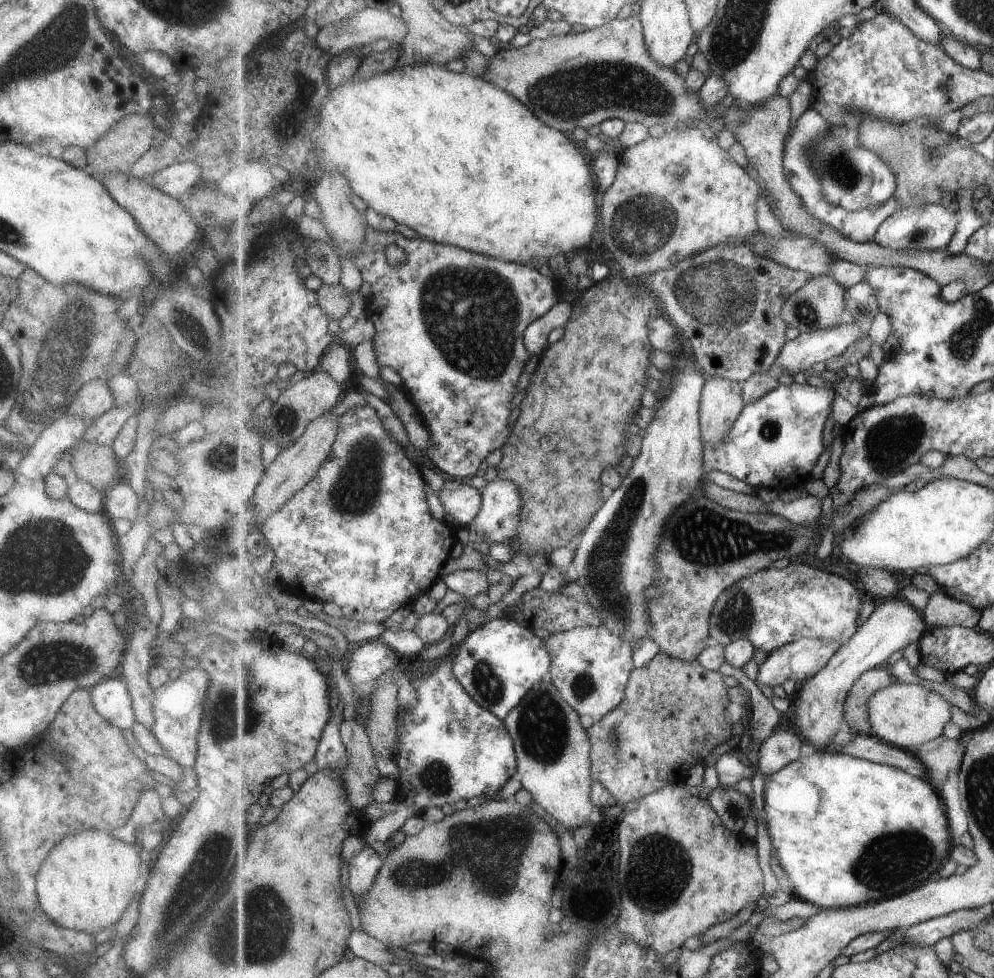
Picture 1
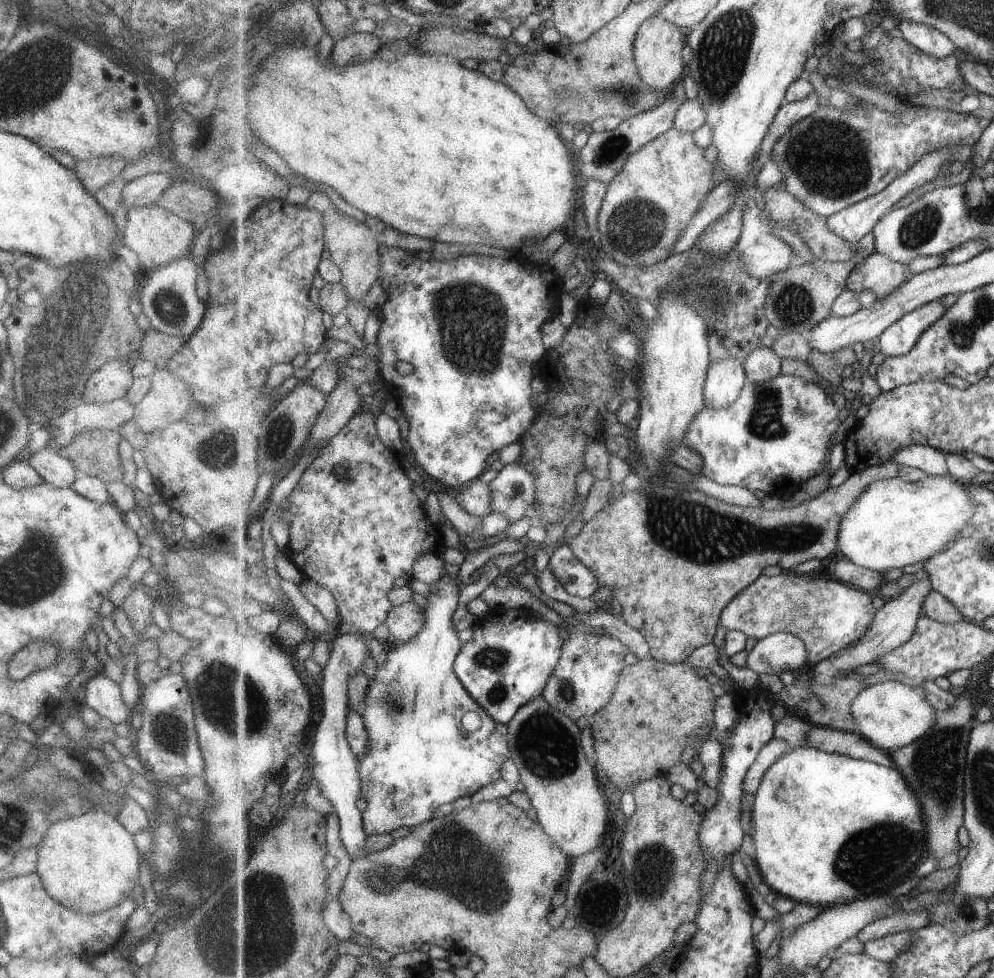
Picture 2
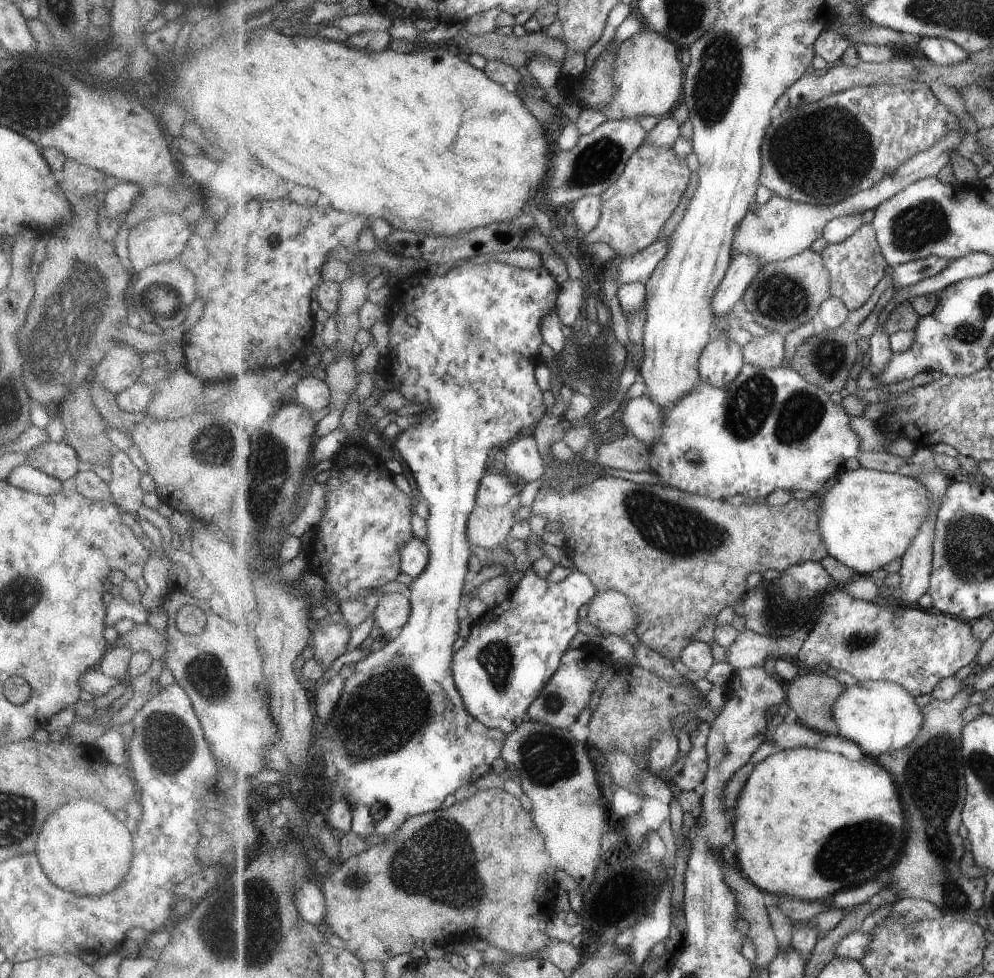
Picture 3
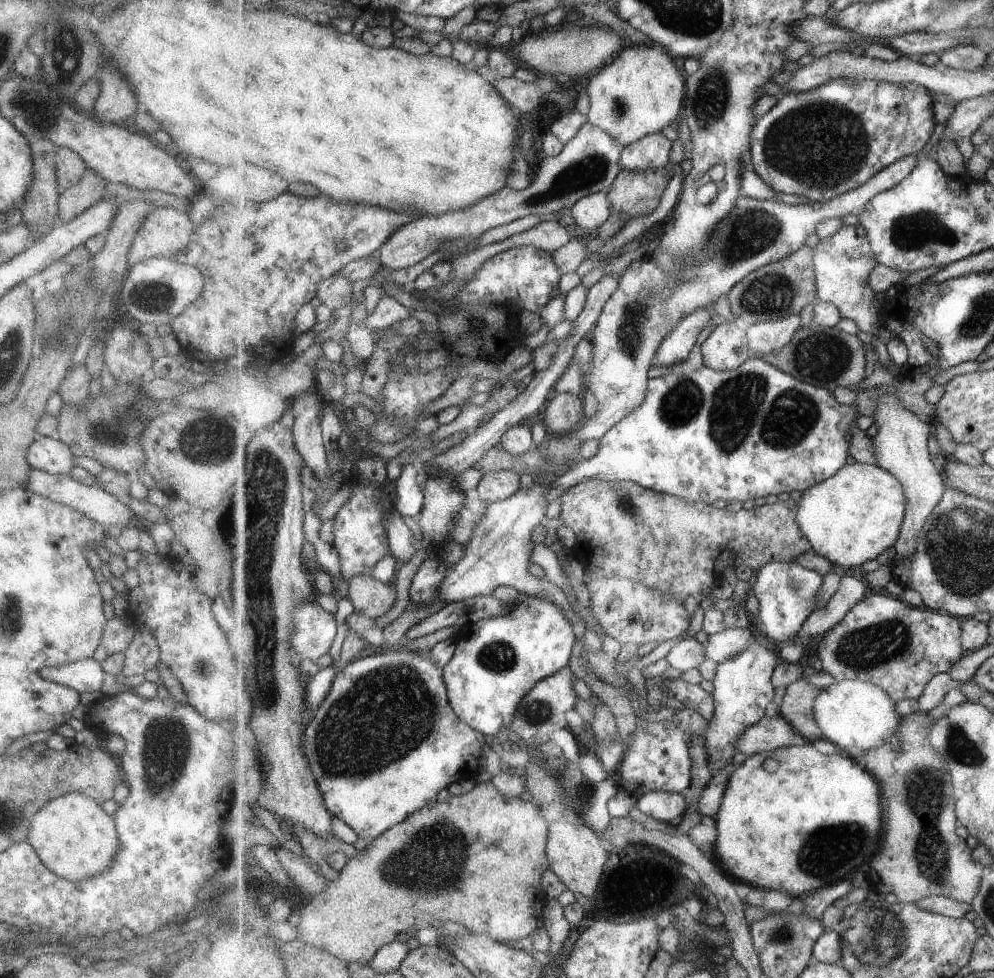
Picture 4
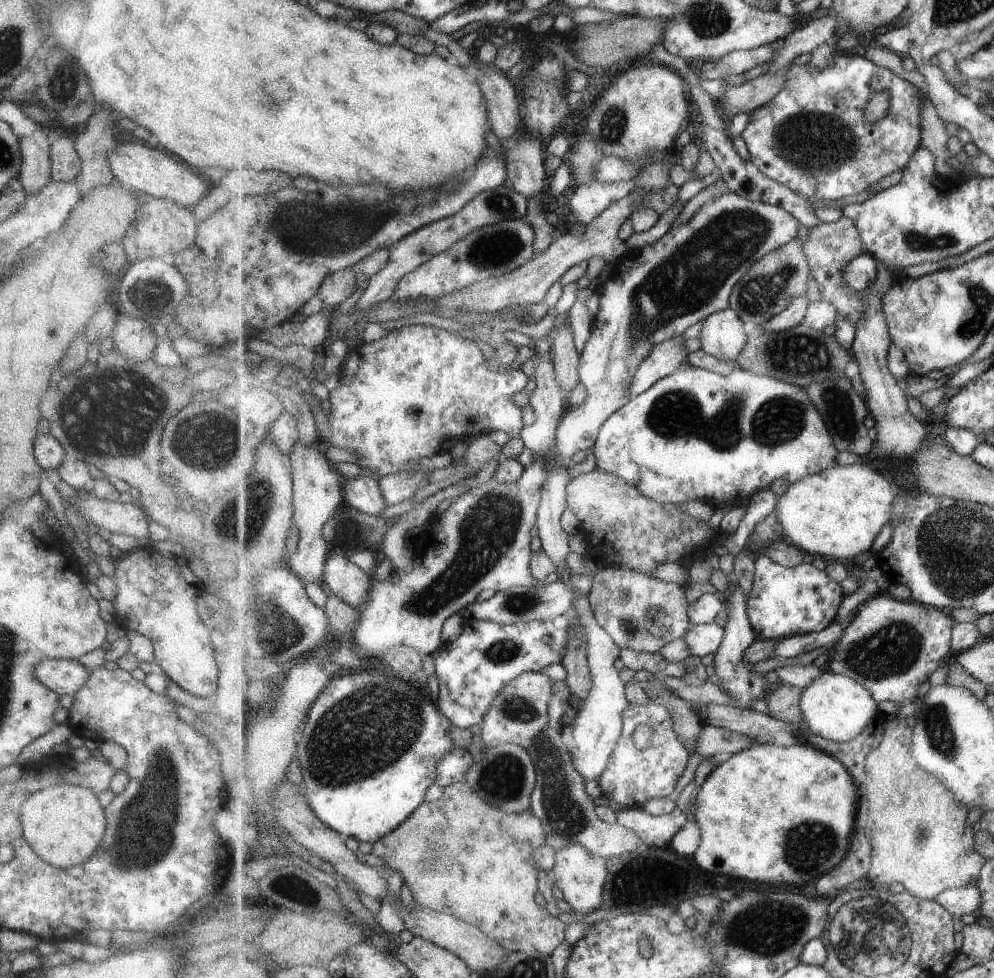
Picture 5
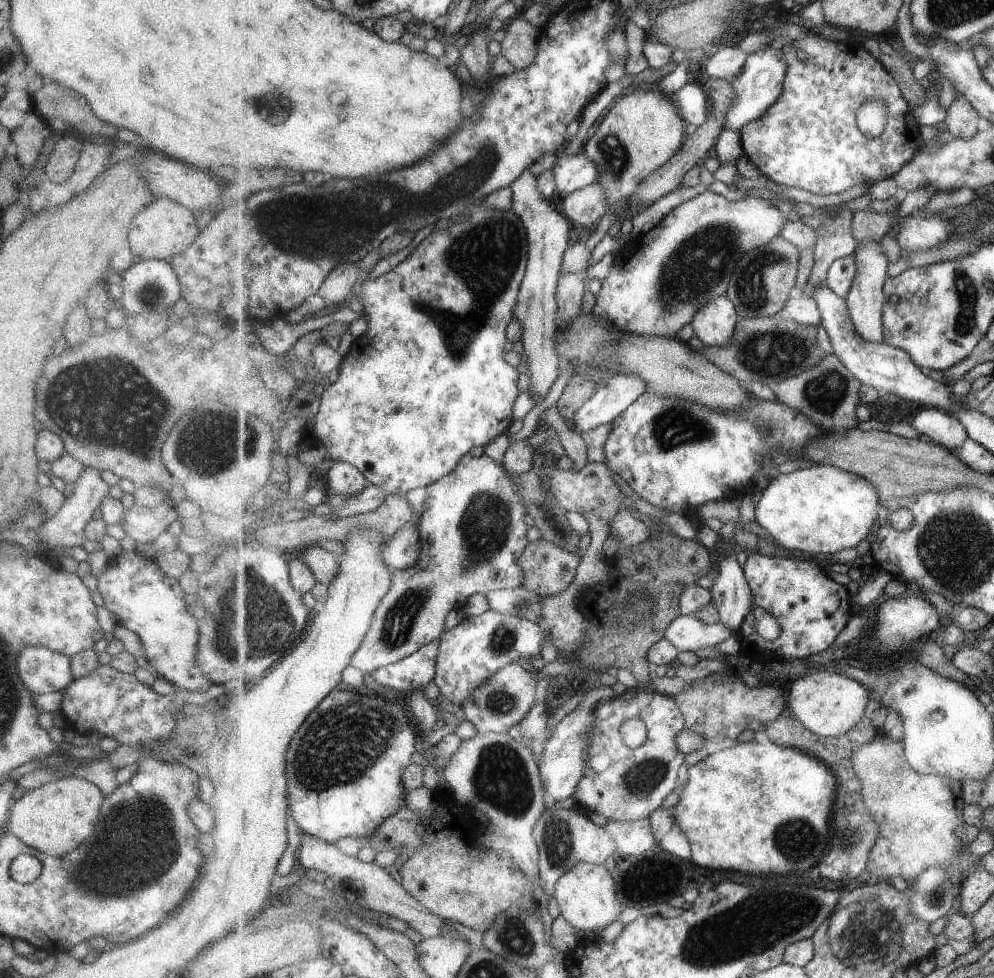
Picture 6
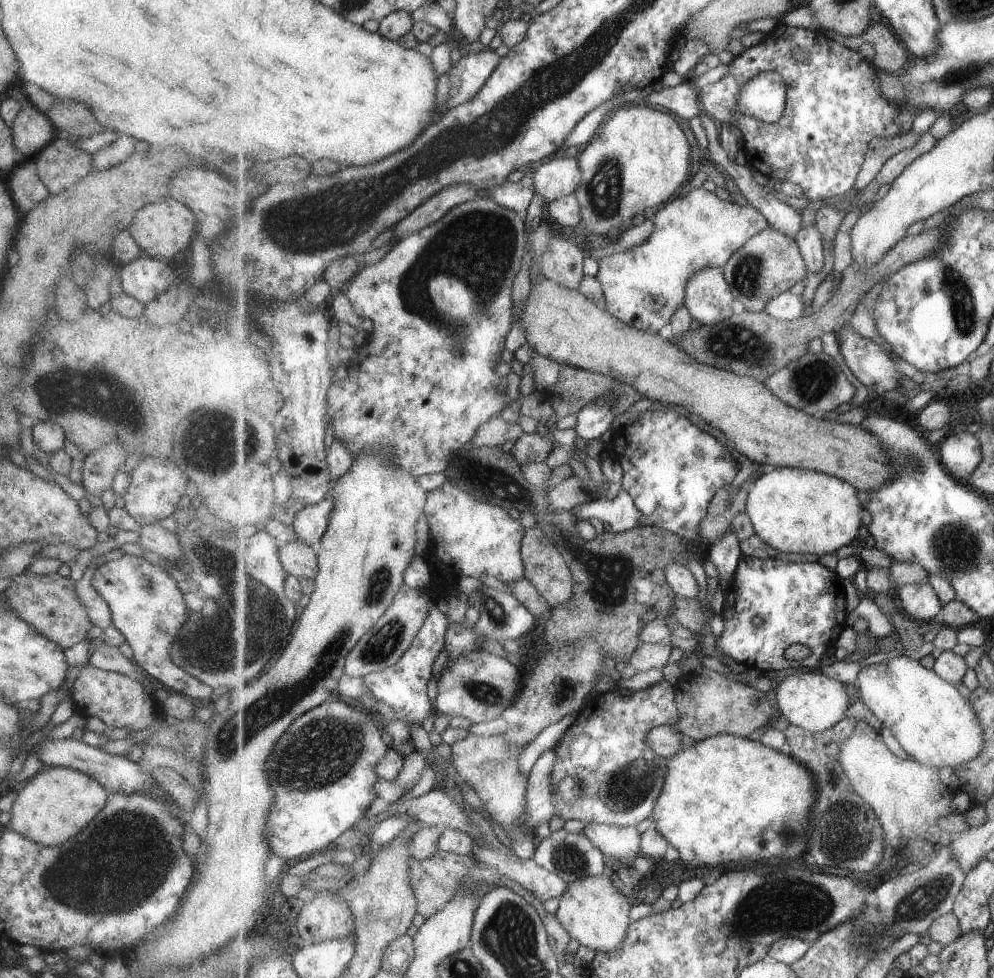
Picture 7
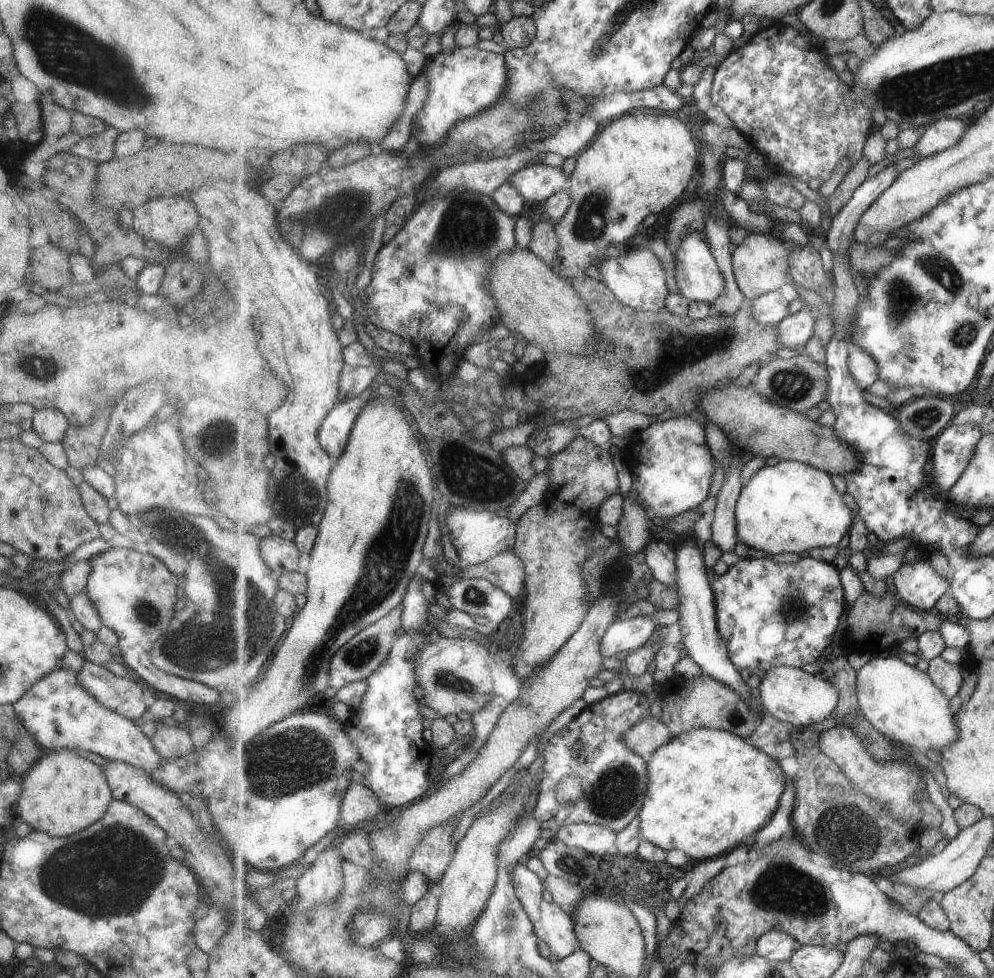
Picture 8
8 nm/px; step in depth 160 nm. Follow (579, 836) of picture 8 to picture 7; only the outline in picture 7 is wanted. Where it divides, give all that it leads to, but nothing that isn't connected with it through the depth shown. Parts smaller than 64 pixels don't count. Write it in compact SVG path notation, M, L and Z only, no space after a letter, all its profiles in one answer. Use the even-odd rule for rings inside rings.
M591 823L585 826L583 832L607 856L631 860L641 856L642 834L636 826L620 827L607 823Z

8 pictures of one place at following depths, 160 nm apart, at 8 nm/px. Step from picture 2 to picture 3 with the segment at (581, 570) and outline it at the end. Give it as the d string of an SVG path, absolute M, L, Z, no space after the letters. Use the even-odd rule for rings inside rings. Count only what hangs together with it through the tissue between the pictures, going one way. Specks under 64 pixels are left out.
M528 567L510 594L502 596L485 618L473 622L465 644L454 656L454 678L470 713L494 729L507 734L516 731L523 724L528 708L541 696L545 685L561 666L571 640L579 632L579 608L585 603L589 604L597 593L591 578L581 571L573 571L565 580L552 583L539 578L535 568Z

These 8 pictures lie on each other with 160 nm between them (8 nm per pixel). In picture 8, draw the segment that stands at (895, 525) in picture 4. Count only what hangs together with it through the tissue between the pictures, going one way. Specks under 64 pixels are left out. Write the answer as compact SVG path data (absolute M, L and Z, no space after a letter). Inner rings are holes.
M779 461L774 467L759 469L742 488L736 504L736 521L740 540L748 547L764 550L772 556L795 552L800 556L815 548L836 546L853 526L854 510L846 503L848 493L839 491L833 476L799 461Z

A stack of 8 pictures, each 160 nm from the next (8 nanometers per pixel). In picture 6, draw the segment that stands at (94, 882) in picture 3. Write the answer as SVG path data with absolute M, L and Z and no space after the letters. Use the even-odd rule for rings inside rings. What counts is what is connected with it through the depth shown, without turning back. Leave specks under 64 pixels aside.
M74 776L58 778L28 790L13 801L6 812L2 831L39 852L63 857L91 836L103 797L92 782Z

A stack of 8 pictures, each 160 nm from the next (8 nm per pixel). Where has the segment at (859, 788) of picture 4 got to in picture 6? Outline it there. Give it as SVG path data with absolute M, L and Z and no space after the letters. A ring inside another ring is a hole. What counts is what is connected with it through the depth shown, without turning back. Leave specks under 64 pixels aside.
M754 739L749 742L738 742L734 746L727 747L705 758L705 761L697 762L688 769L688 780L679 793L679 800L673 808L675 822L681 826L681 830L687 834L692 848L692 863L696 866L709 868L709 870L730 870L731 872L745 872L745 874L757 874L757 876L771 876L771 874L795 874L795 872L807 872L811 870L825 854L829 846L829 834L831 834L831 818L833 806L837 798L837 776L833 770L819 758L801 752L801 750L779 745L770 740Z

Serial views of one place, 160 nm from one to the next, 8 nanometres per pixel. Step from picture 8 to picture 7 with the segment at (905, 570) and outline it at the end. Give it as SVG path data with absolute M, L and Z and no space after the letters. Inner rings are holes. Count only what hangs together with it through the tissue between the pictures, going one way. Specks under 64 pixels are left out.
M904 584L899 588L901 608L907 611L916 621L933 625L943 610L943 604L933 590L933 586Z

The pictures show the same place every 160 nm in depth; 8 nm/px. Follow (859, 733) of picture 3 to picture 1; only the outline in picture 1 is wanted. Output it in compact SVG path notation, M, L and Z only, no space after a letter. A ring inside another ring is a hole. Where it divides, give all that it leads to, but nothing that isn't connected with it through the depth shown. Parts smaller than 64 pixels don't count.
M895 682L886 689L871 695L869 701L873 734L893 746L913 751L945 734L945 726L951 722L951 704L942 694L921 684Z

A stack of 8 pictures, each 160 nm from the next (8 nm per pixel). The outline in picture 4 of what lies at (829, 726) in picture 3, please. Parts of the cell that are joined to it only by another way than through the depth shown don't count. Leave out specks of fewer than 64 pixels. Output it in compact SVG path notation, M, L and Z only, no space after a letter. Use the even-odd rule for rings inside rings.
M801 677L788 685L783 696L779 712L806 742L824 739L824 732L817 722L815 710L815 702L822 690L805 677Z

